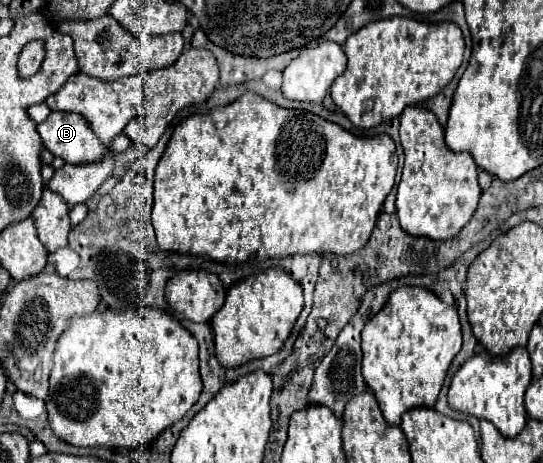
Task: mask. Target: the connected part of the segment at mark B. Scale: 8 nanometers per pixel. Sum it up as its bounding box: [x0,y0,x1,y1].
[38,113,106,165]

